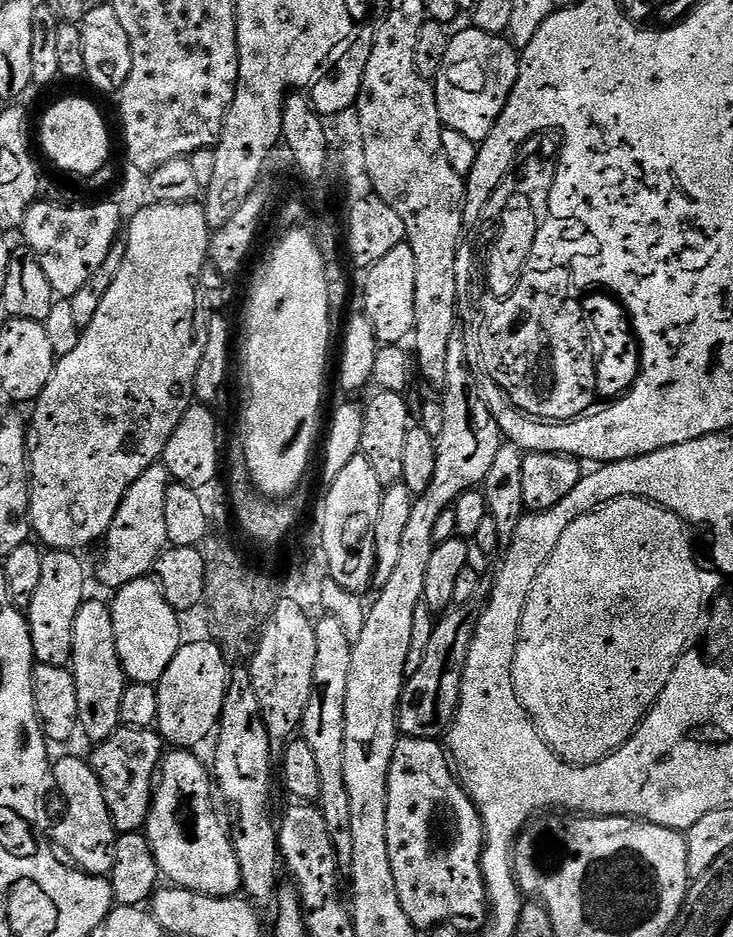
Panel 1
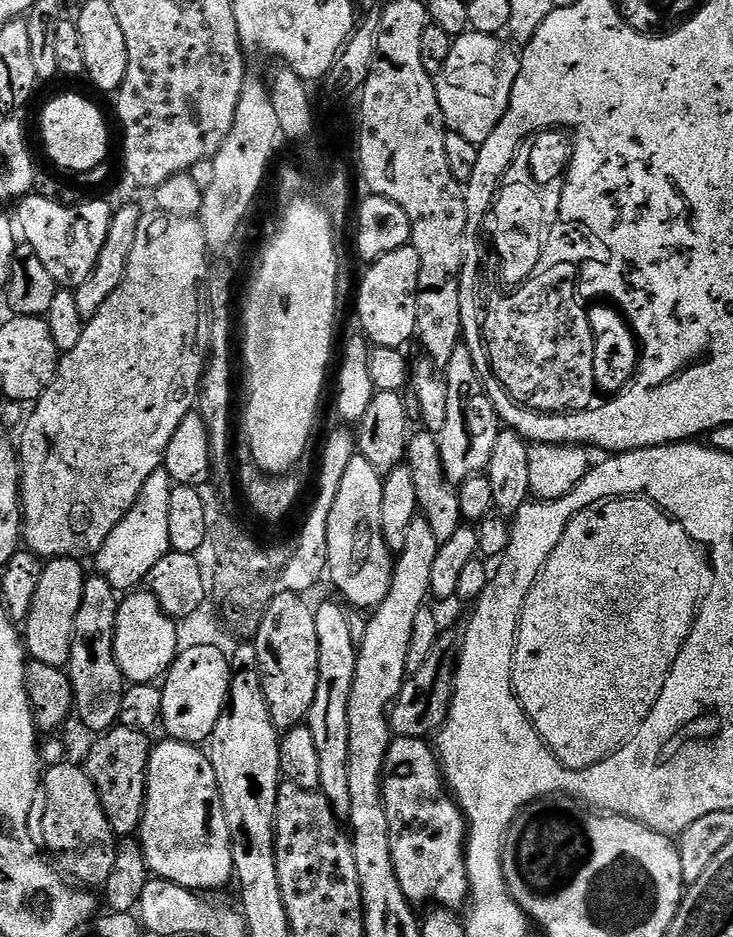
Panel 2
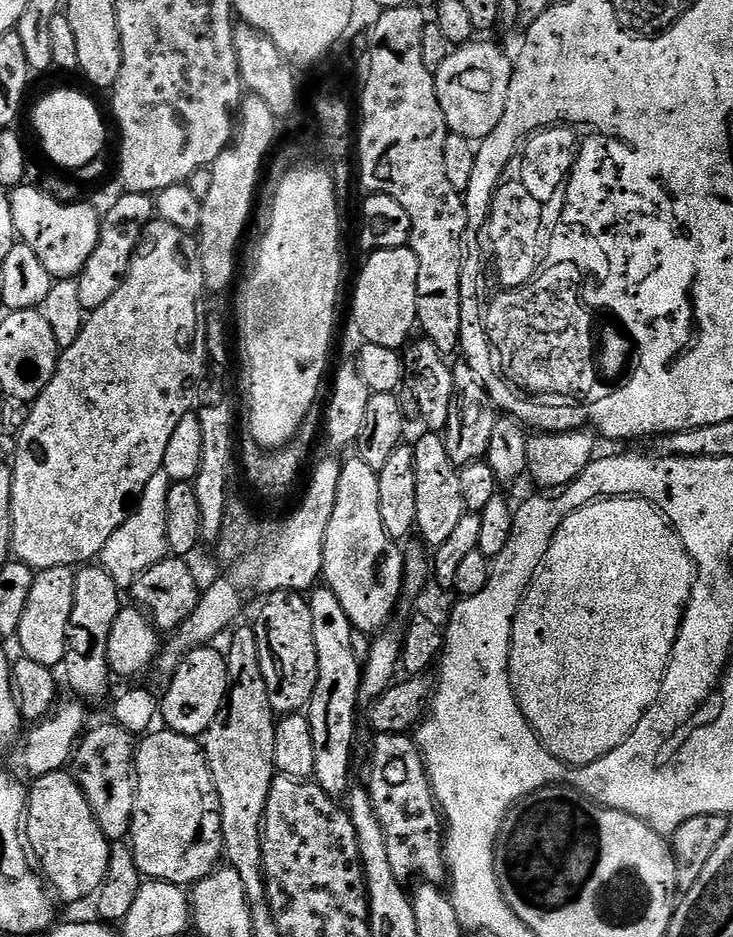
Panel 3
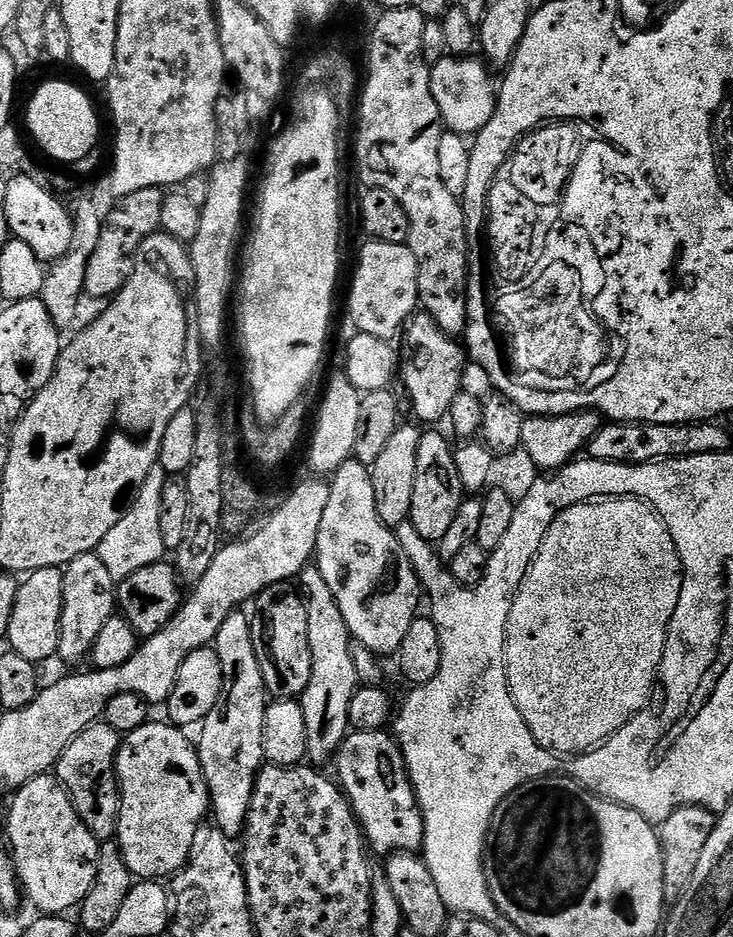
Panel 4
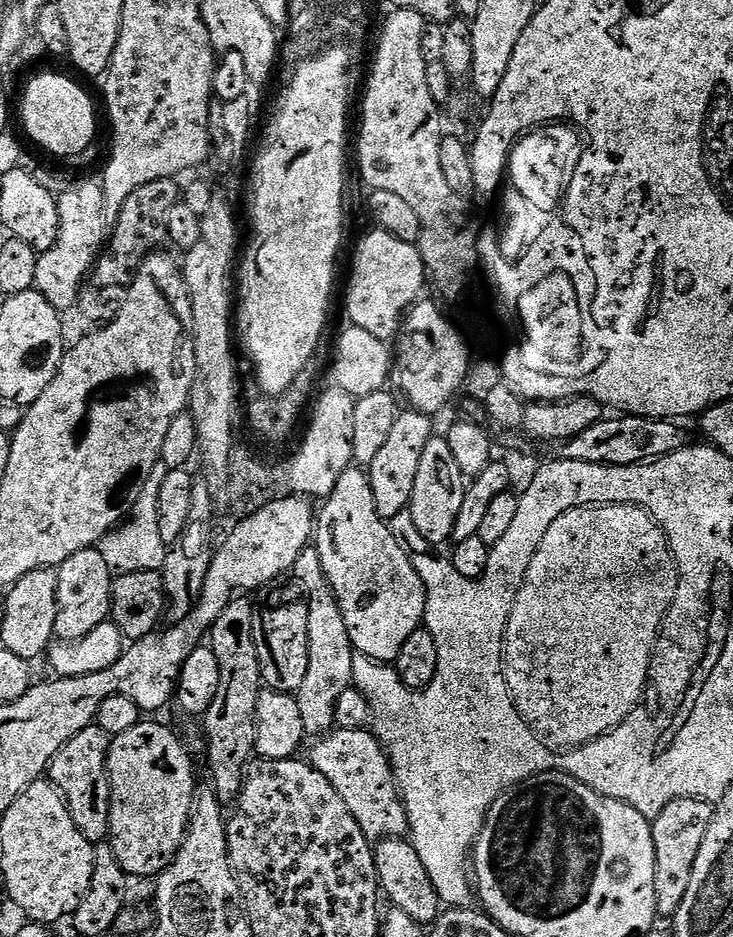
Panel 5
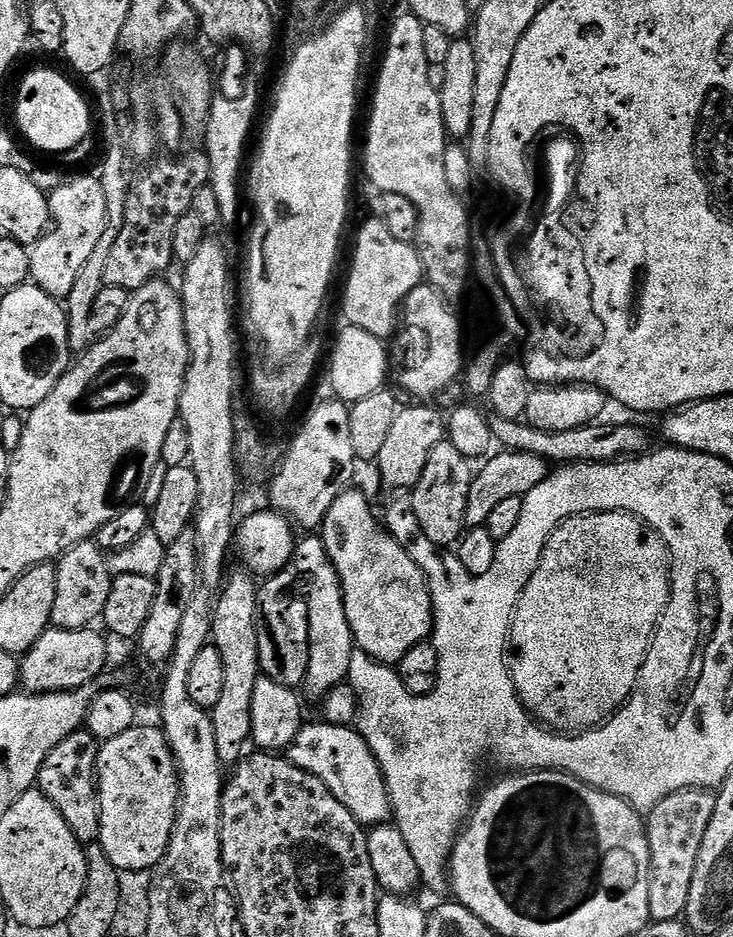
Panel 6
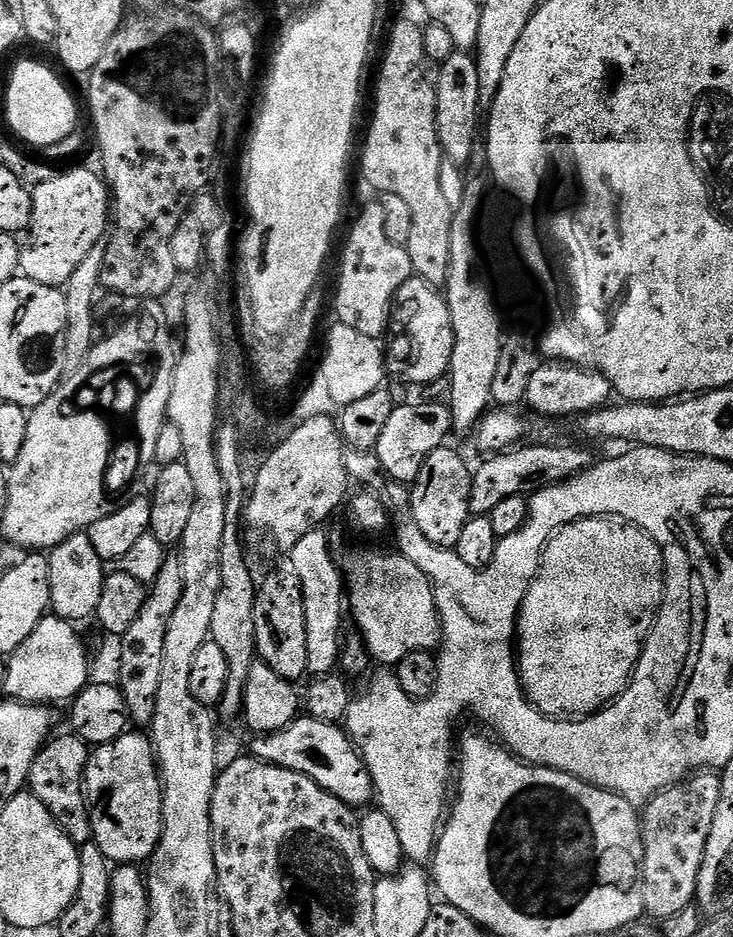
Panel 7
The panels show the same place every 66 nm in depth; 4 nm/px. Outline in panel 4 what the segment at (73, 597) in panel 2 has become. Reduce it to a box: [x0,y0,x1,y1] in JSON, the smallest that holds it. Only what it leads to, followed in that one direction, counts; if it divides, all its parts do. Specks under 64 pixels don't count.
[8,568,63,666]

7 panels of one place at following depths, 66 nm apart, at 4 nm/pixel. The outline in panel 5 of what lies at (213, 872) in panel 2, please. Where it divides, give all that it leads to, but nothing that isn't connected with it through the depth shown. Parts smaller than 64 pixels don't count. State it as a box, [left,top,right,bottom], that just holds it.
[106,719,198,878]

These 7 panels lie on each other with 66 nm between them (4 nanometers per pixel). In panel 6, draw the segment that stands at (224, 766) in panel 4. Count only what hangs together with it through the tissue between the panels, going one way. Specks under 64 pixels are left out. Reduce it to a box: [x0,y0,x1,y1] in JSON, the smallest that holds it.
[210,570,261,765]

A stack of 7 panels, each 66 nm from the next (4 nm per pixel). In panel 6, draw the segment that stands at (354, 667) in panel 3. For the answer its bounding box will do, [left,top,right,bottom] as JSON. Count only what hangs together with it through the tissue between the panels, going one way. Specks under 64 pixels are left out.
[291,534,354,694]

